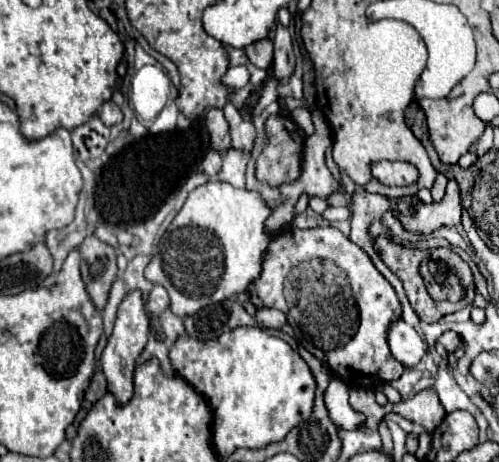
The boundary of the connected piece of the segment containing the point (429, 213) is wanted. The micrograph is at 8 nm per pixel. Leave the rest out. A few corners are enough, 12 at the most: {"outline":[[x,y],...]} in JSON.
{"outline":[[448,181],[440,203],[396,199],[408,231],[432,233],[460,223],[460,189]]}

